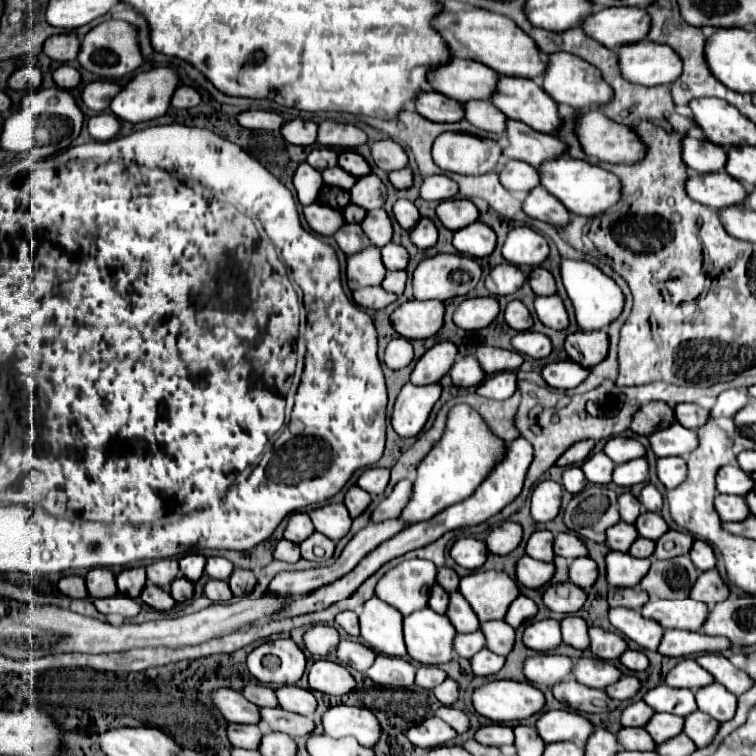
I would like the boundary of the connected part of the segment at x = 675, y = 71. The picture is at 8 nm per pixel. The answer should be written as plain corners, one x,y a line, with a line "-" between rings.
642,39
638,43
624,43
616,55
618,55
620,75
632,85
646,85
646,87
668,85
680,75
680,57
676,57
676,53
668,45

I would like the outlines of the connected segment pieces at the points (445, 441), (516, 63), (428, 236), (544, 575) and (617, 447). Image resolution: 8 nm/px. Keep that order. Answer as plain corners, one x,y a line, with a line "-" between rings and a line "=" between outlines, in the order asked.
456,405
448,415
444,437
418,465
410,501
406,503
398,519
406,525
426,521
428,517
440,513
440,509
446,509
456,501
464,501
464,497
470,497
472,489
476,489
476,485
484,481
484,477
490,473
490,467
496,465
502,453
504,441
488,433
488,427
484,425
484,421
480,421
480,415
474,409
468,409
468,405
=
470,9
470,11
440,11
432,19
432,27
440,33
446,41
452,55
470,57
496,73
512,75
512,77
526,77
526,79
540,79
546,63
540,59
540,51
536,43
520,29
512,19
484,11
484,9
=
422,217
414,229
410,229
410,241
414,247
418,249
430,249
436,245
438,241
438,231
434,227
434,223
426,217
=
528,555
520,557
516,563
516,581
522,583
524,587
530,587
530,589
542,587
552,579
552,575
554,575
552,563
542,563
=
612,437
606,445
604,445
604,453
608,453
608,457
620,465
626,461
632,461
636,457
644,457
644,447
634,441
634,439
626,439
626,437

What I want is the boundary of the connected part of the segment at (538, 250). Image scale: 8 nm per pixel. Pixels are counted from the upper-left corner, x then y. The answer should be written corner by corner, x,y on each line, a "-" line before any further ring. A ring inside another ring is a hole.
514,227
502,245
502,257
514,265
540,265
548,257
548,243
530,227

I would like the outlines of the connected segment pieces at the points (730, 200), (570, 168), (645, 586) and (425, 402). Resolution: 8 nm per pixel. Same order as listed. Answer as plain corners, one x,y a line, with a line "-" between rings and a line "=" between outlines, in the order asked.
724,169
716,173
702,173
696,177
688,177
684,189
690,199
712,209
744,203
748,195
748,191
740,185
740,181
730,177
=
554,157
544,161
538,167
540,173
540,185
554,195
570,213
574,215
596,215
608,209
608,205
614,205
620,199
620,181
614,177
614,173
604,171
598,165
590,165
582,159
572,159
572,157
=
680,555
668,561
652,559
650,571
642,577
640,589
650,595
650,599
686,599
698,571
688,555
=
406,383
394,403
394,411
390,417
392,429
400,437
416,437
424,427
434,403
438,401
440,391
442,389
438,383
424,387

